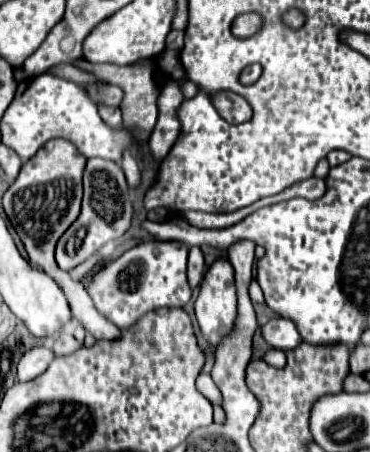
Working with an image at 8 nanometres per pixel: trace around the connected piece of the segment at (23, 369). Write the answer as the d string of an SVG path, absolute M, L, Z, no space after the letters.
M35 346L27 350L17 366L17 382L31 382L35 376L41 376L51 360L53 352L45 346Z

